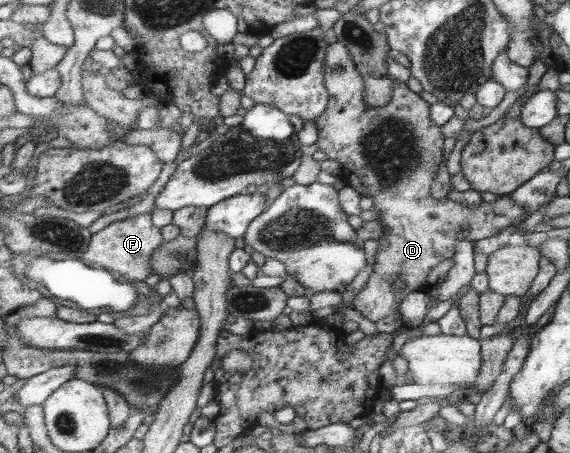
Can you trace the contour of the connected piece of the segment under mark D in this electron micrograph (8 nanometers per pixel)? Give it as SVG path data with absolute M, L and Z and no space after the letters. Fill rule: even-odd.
M331 39L331 46L324 61L324 84L327 86L331 103L327 112L316 122L319 139L316 146L318 155L340 162L346 183L360 192L360 195L377 209L380 224L385 226L385 234L378 238L379 246L375 253L375 265L368 284L355 296L352 302L354 310L360 312L372 322L378 322L390 314L400 314L400 305L405 296L412 292L429 293L436 285L430 285L426 280L432 270L444 262L446 258L453 258L456 254L458 232L471 228L467 234L474 242L490 238L510 228L514 223L526 217L526 208L522 208L510 195L499 195L493 203L484 203L476 208L465 206L460 202L452 202L447 198L436 200L432 196L432 182L438 176L438 168L444 158L444 134L440 127L432 121L431 105L420 98L420 94L412 92L406 82L392 82L393 105L373 108L366 105L366 83L356 69L356 61L347 45L339 40ZM398 279L407 282L407 288L395 290L393 286Z

